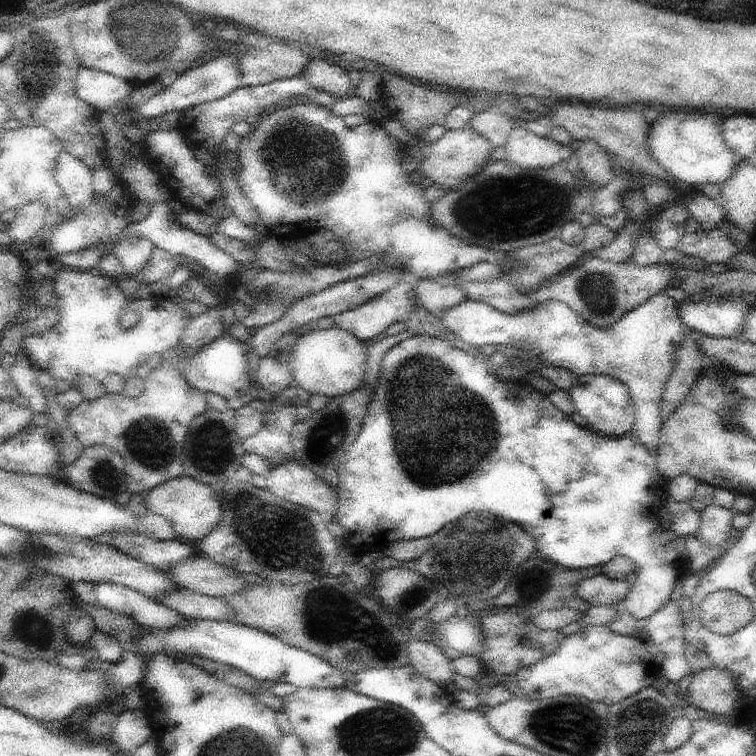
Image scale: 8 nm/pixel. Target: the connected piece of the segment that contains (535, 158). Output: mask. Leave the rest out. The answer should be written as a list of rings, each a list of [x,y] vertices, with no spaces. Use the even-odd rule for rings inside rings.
[[[516,126],[510,132],[505,148],[505,160],[532,170],[544,170],[560,162],[567,162],[575,151],[575,146],[564,146],[551,138],[540,137],[521,126]]]

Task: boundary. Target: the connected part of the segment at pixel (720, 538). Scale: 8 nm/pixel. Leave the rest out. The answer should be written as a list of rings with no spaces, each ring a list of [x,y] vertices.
[[[714,503],[706,505],[702,511],[700,528],[695,537],[706,546],[720,546],[726,542],[730,530],[733,529],[732,518],[735,511]]]

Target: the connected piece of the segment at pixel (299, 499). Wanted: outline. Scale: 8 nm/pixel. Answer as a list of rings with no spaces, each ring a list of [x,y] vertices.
[[[293,458],[272,470],[267,478],[267,489],[284,500],[318,512],[327,525],[336,518],[339,508],[337,488]]]

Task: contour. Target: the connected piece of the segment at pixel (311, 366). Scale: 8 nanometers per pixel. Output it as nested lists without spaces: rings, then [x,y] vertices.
[[[335,326],[327,330],[318,327],[307,330],[306,334],[298,336],[289,362],[295,384],[300,385],[310,395],[322,394],[328,398],[350,394],[362,388],[366,382],[364,378],[366,378],[368,345],[351,332]]]

